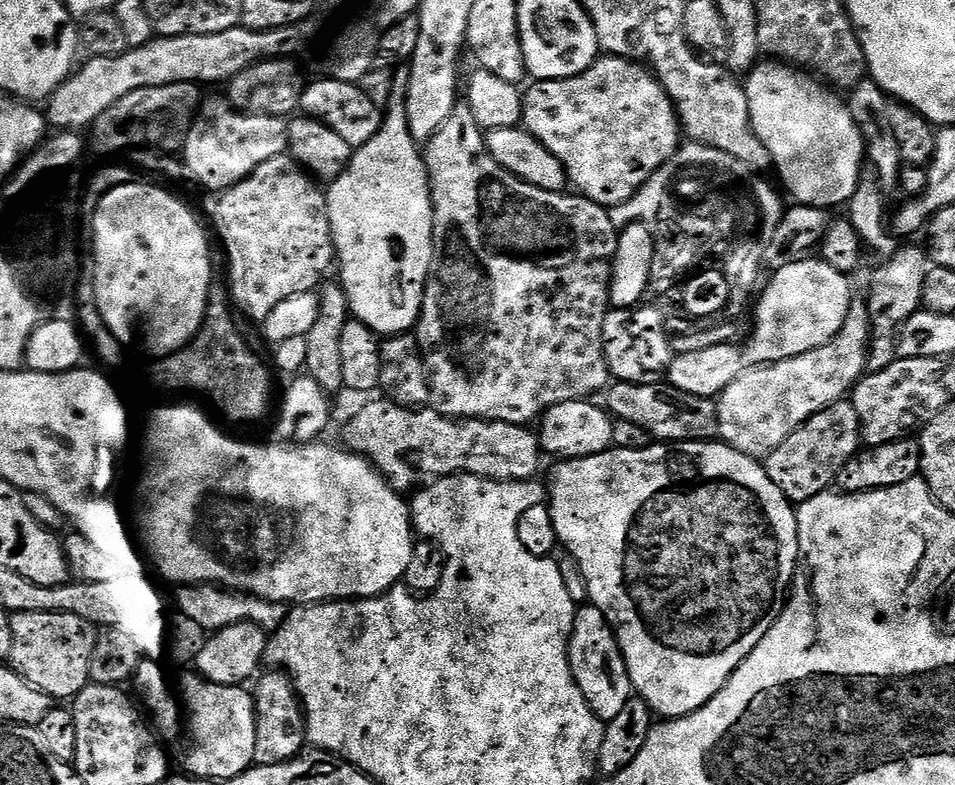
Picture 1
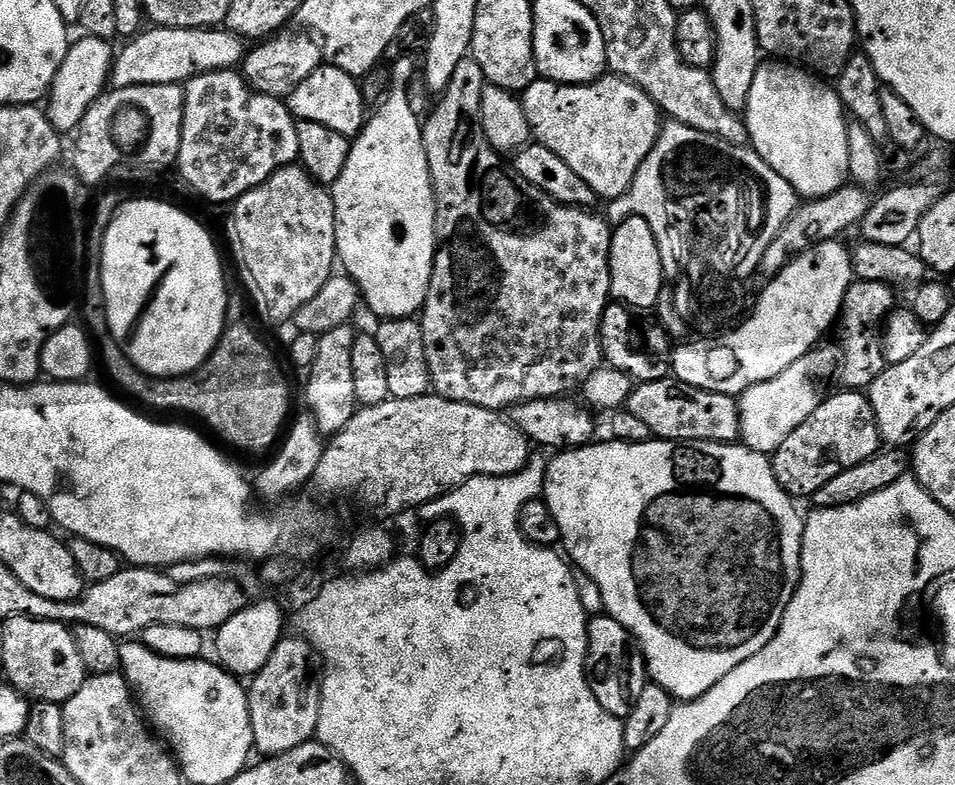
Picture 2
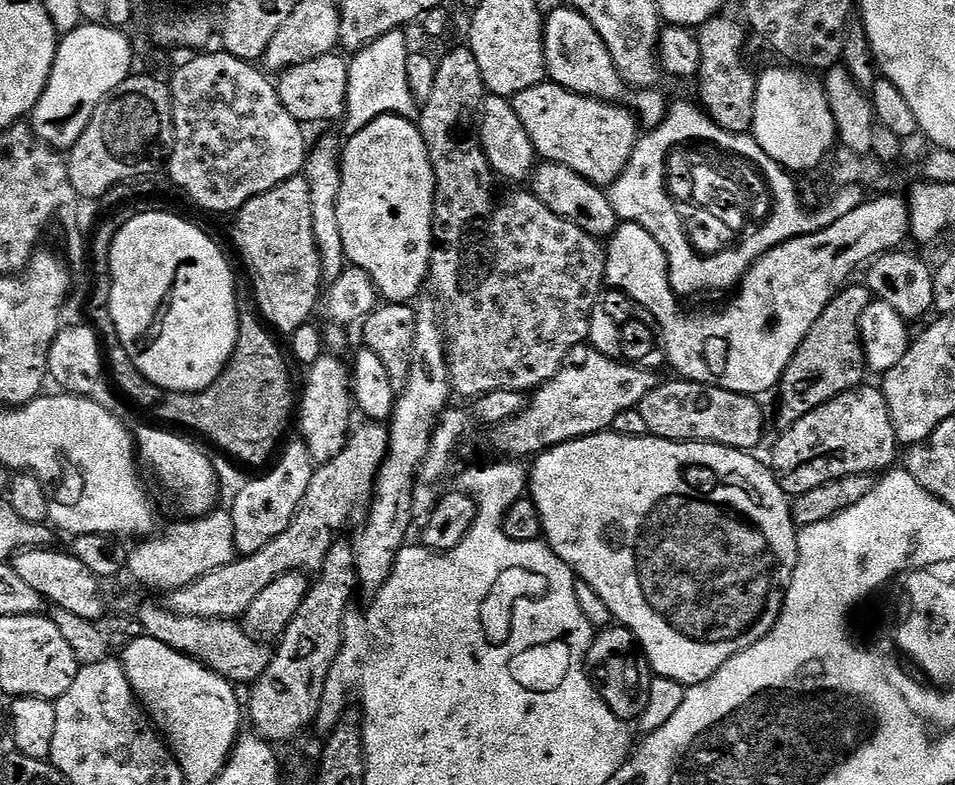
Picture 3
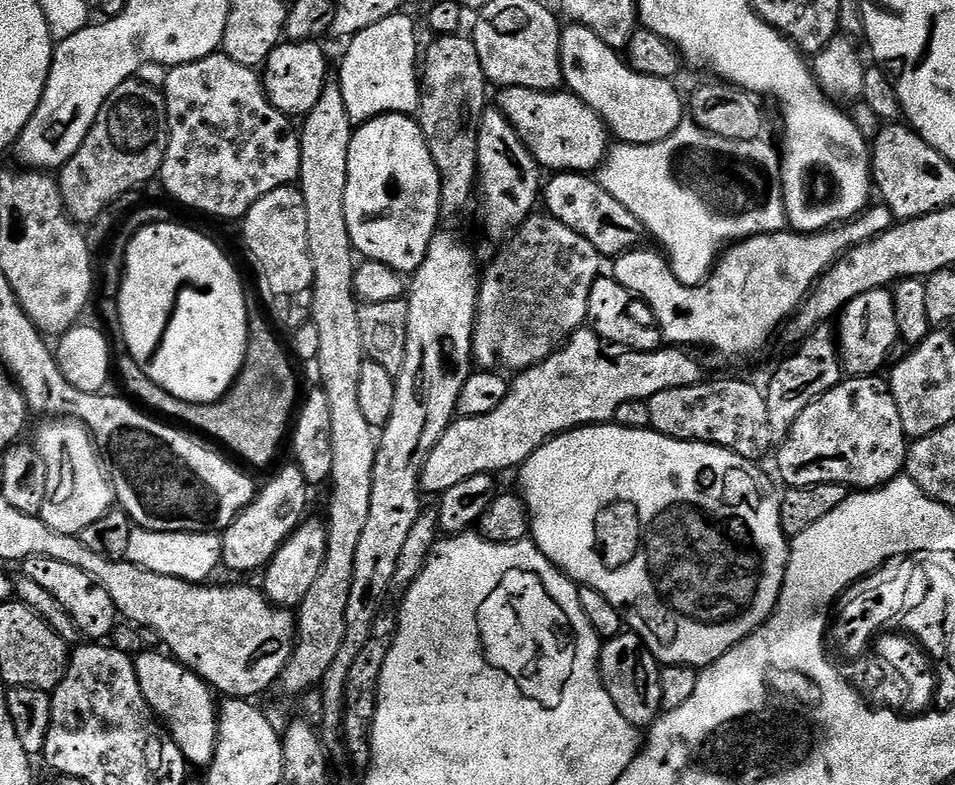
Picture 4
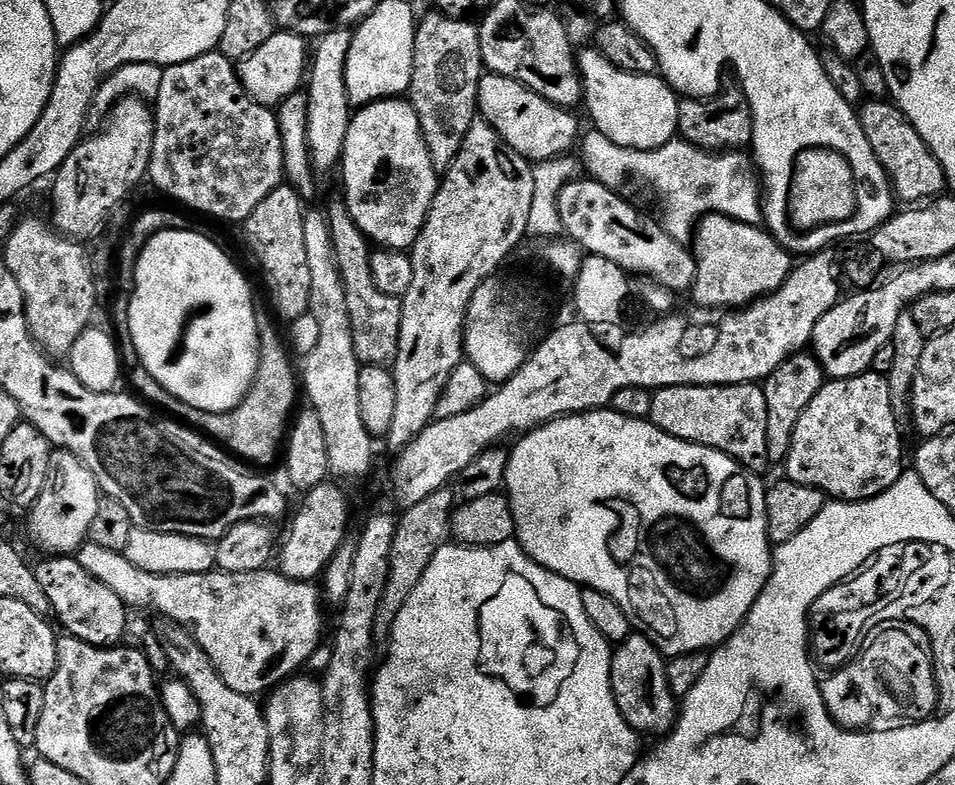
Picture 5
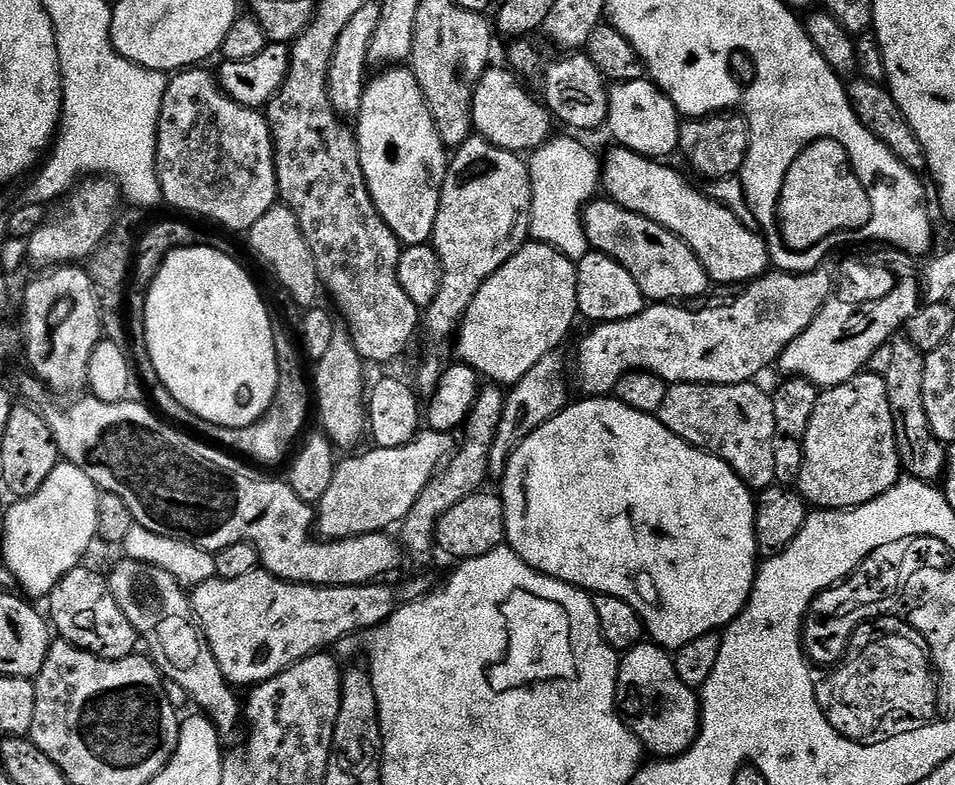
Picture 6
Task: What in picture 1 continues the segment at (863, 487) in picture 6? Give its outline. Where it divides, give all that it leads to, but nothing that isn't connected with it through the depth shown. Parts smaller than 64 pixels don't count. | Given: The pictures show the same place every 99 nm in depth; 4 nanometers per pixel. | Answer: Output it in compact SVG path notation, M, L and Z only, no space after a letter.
M850 402L832 404L826 410L814 414L794 434L782 442L763 461L770 482L782 490L793 505L805 504L819 492L827 492L836 483L836 475L861 451L860 415Z

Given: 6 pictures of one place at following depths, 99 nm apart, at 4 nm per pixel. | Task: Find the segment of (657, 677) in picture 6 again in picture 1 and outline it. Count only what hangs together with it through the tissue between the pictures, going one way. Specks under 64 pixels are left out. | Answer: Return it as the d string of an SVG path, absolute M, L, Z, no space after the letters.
M594 606L577 607L572 648L584 648L584 653L577 655L572 661L572 672L586 702L601 720L607 722L618 718L618 714L622 714L625 709L626 702L634 699L634 689L624 651L620 648L620 639L616 637L616 629L608 621L606 614L602 614L602 610Z

